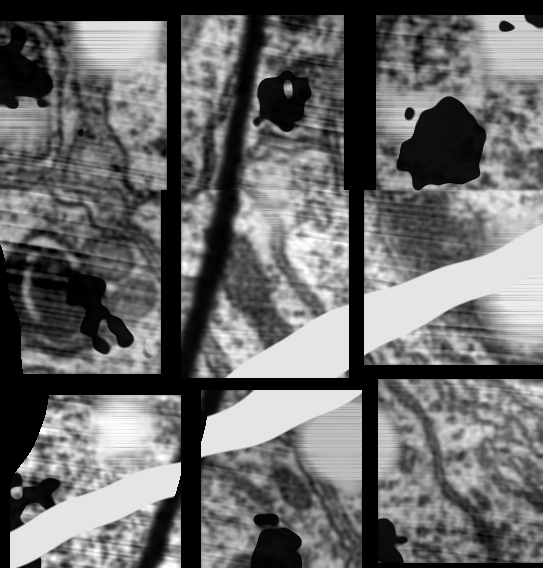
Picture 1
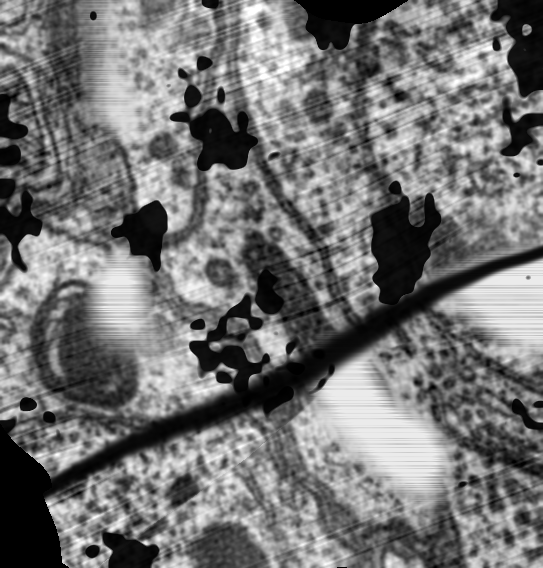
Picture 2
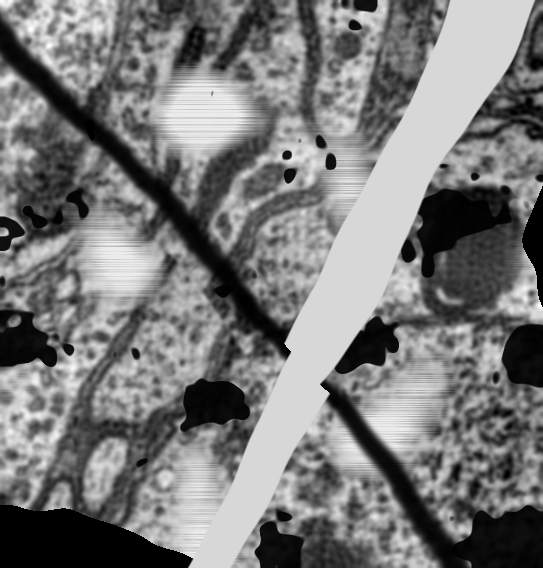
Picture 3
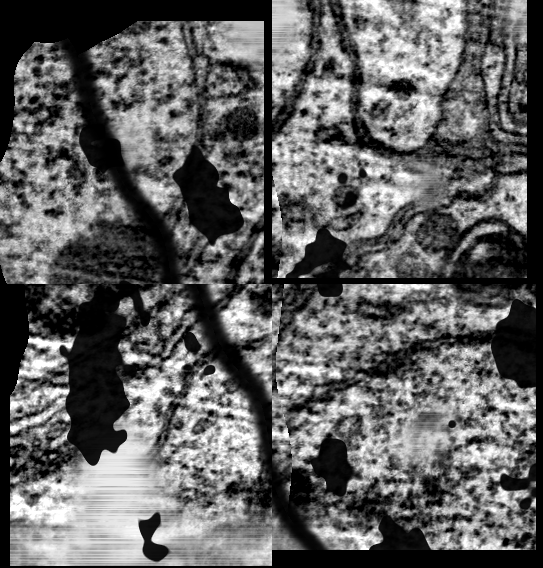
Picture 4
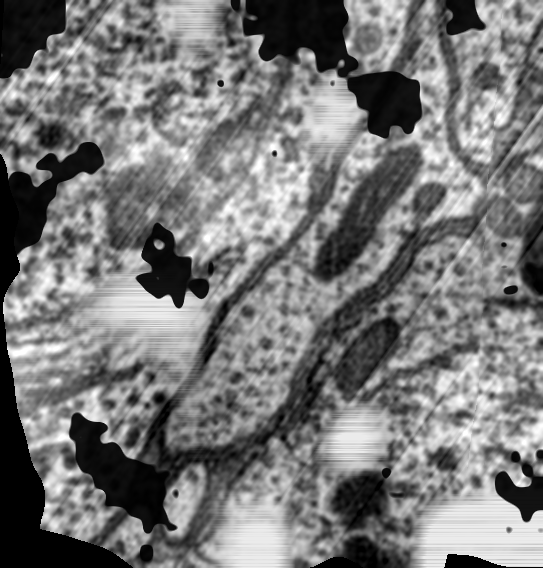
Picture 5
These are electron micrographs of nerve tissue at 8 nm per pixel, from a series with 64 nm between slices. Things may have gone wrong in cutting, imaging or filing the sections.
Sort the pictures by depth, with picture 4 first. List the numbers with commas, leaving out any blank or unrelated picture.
4, 1, 2, 5, 3

